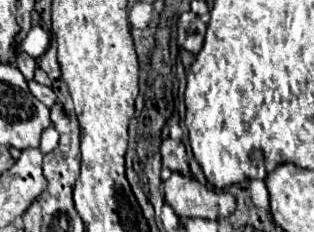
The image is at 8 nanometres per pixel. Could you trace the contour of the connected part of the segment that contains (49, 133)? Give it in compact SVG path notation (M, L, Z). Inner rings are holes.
M54 127L44 129L44 133L42 133L42 141L40 141L40 151L46 155L46 153L54 151L56 145L58 145L58 133L56 133L56 129L54 129Z

